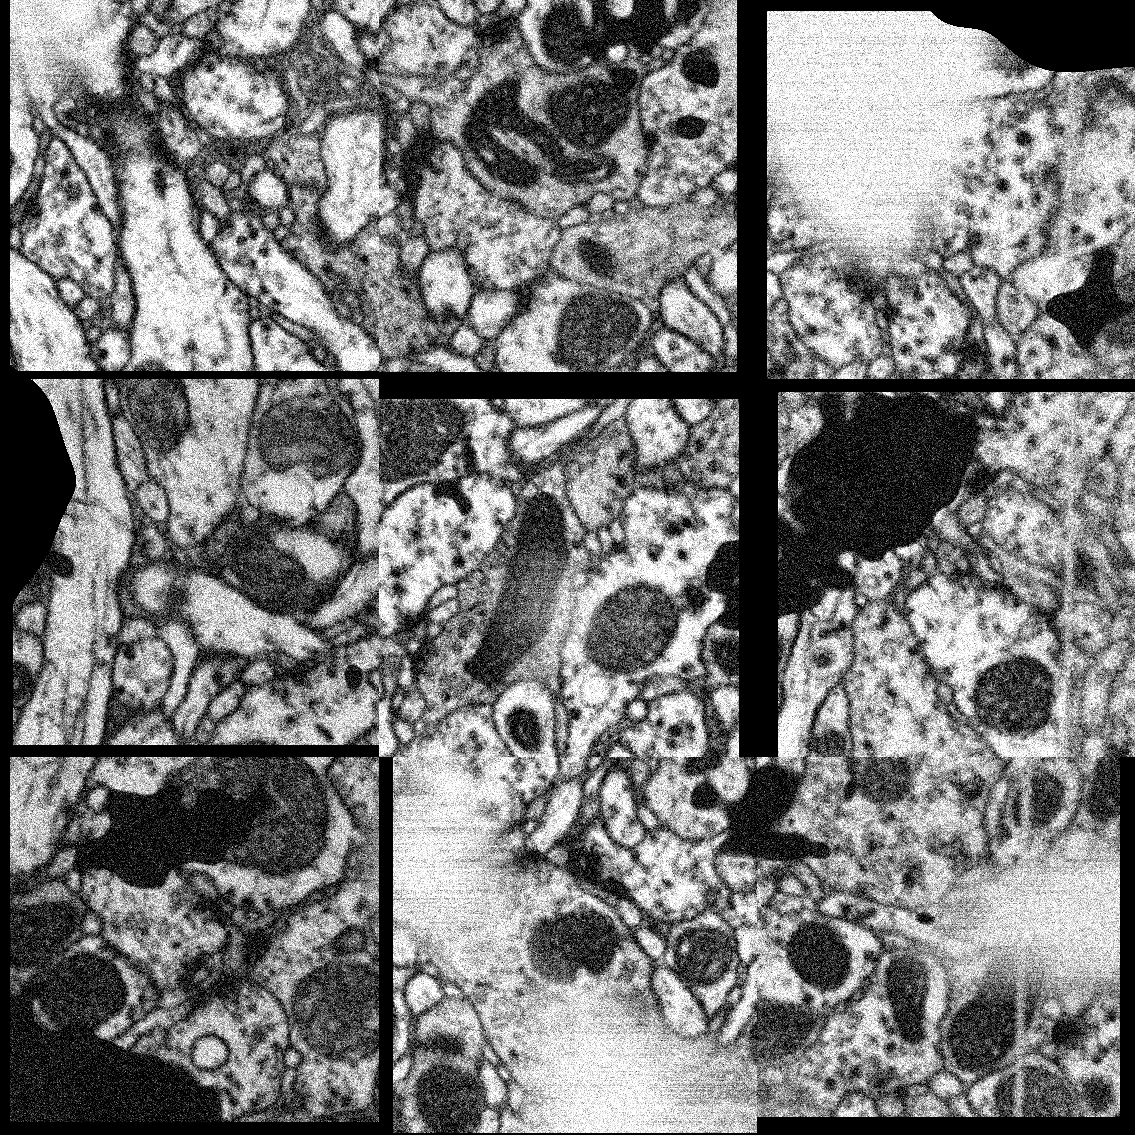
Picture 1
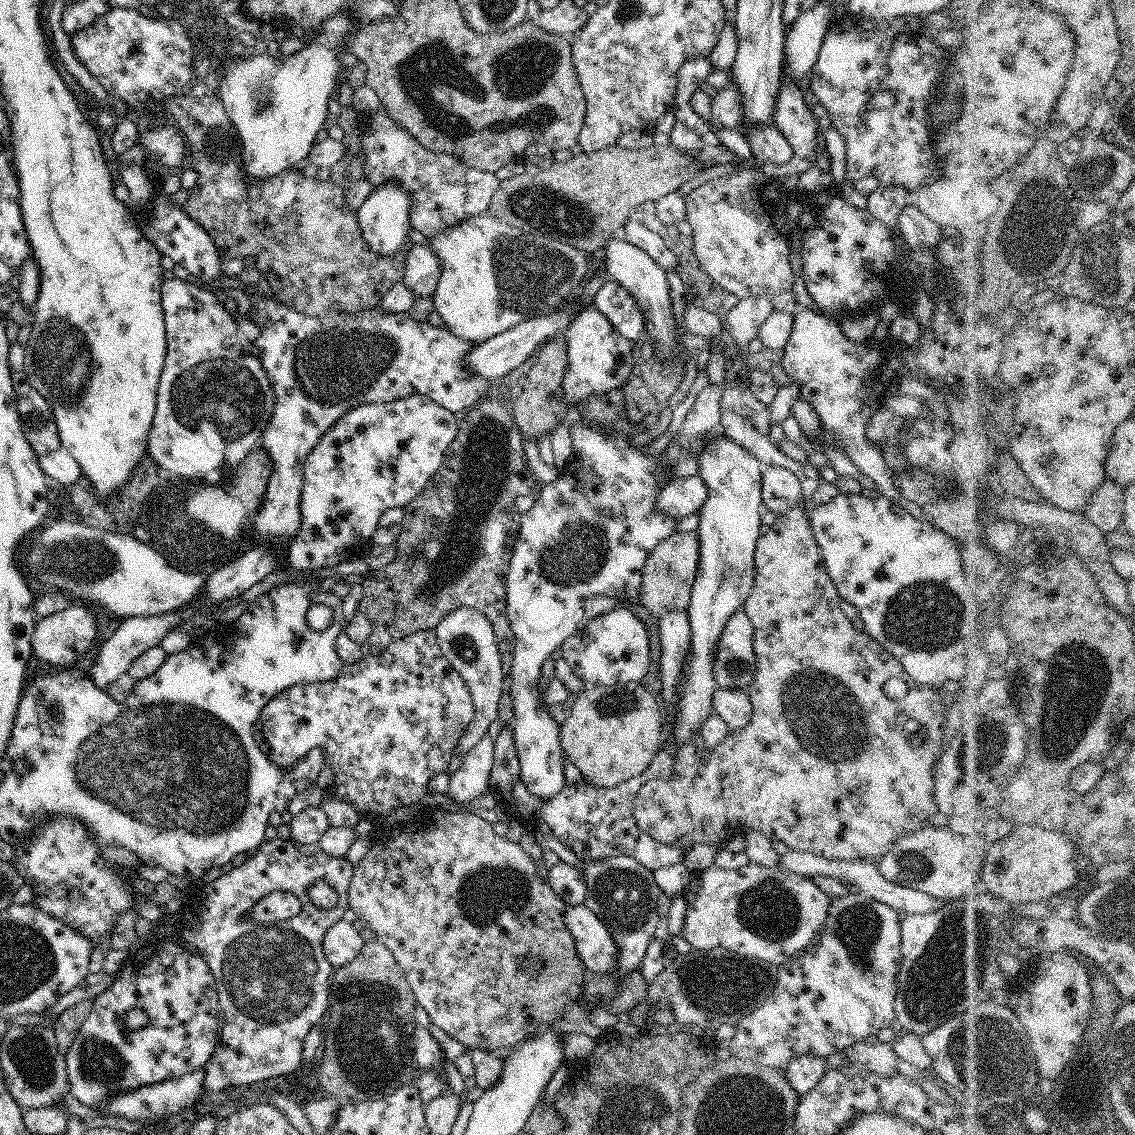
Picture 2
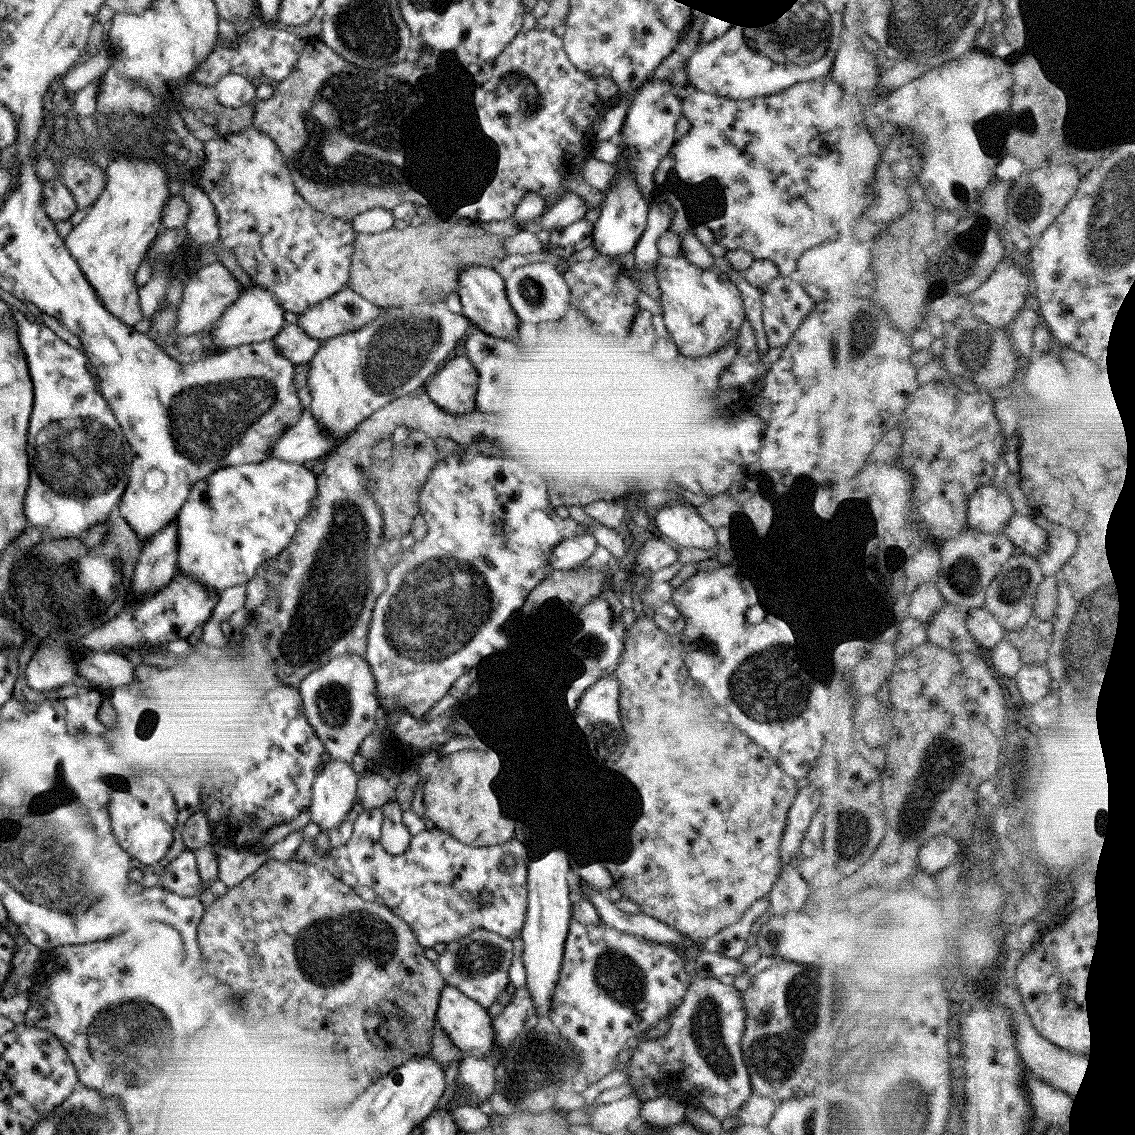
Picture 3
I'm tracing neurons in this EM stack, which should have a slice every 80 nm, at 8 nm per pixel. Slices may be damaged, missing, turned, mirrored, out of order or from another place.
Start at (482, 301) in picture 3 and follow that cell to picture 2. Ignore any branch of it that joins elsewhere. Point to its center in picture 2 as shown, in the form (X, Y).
(644, 279)

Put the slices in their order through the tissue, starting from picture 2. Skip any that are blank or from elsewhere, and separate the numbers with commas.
2, 1, 3

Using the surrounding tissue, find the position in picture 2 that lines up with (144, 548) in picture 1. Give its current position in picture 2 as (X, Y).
(55, 514)

